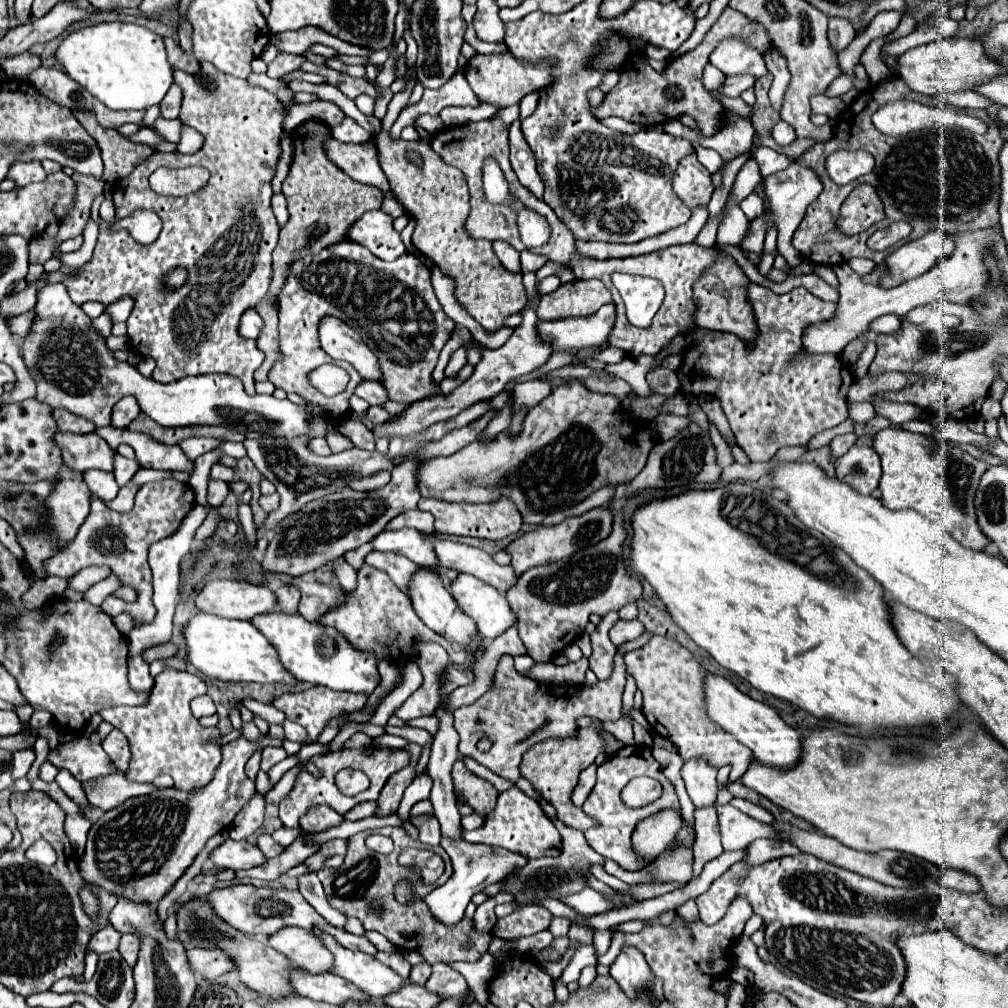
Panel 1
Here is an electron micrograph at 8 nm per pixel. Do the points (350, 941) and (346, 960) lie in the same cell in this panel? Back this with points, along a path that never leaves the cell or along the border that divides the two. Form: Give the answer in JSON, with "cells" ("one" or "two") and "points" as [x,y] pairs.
{"cells":"two","points":[[311,931],[315,927],[327,930],[338,941],[338,944],[341,944],[344,948],[376,957]]}

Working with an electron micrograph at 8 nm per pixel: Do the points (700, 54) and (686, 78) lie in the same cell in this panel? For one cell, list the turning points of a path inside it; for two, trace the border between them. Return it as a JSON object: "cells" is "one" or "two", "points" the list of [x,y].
{"cells":"one","points":[[694,66]]}

